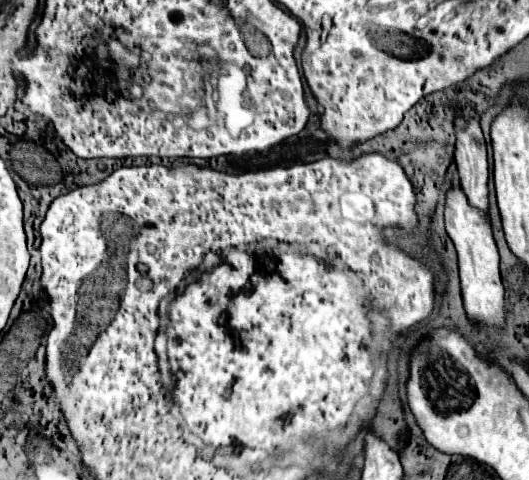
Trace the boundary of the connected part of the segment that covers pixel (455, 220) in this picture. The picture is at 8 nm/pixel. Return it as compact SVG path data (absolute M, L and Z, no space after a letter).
M461 186L447 190L445 198L445 230L459 254L459 274L463 288L463 302L473 322L503 328L505 322L505 288L499 274L499 252L491 232L491 220L479 208L473 208Z

